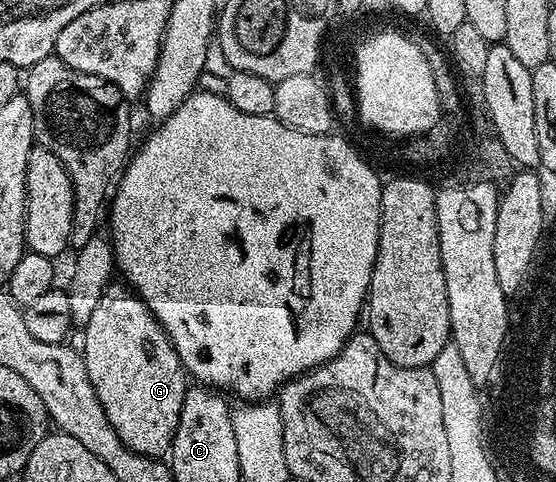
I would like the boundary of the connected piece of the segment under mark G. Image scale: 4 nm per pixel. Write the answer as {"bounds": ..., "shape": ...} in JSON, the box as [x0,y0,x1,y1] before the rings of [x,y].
{"bounds":[83,283,187,458],"shape":[[[110,283],[105,288],[95,311],[91,311],[91,319],[83,326],[87,379],[91,379],[91,387],[95,387],[99,403],[103,403],[115,435],[119,435],[131,451],[164,458],[179,427],[187,374],[155,315],[128,284],[120,284]]]}

